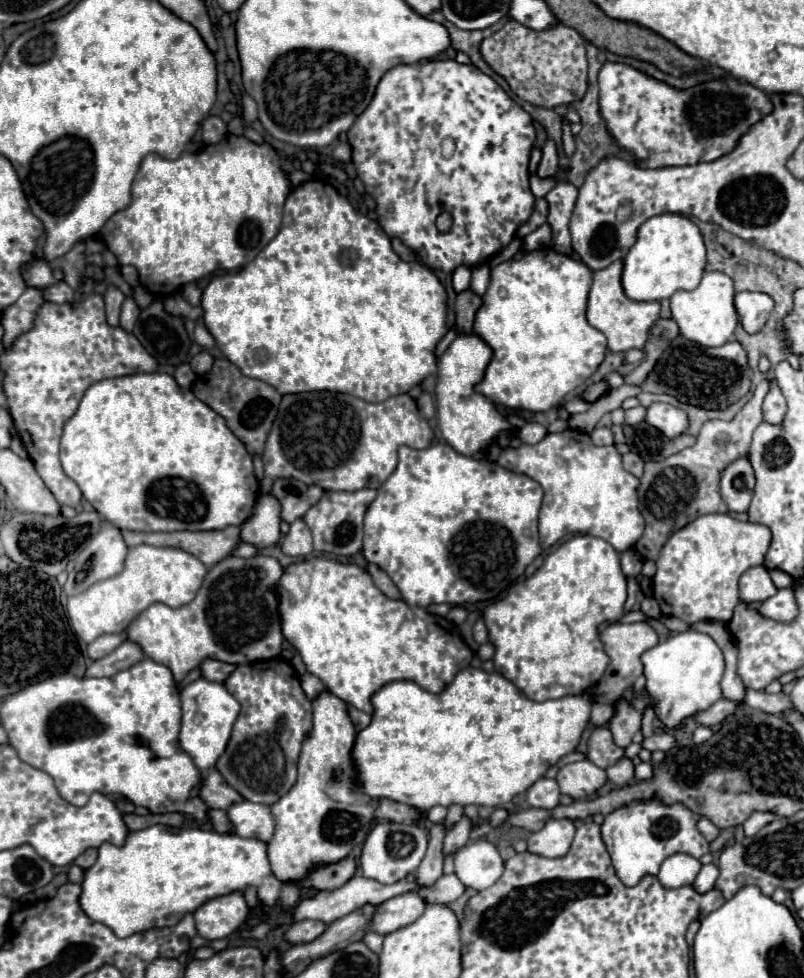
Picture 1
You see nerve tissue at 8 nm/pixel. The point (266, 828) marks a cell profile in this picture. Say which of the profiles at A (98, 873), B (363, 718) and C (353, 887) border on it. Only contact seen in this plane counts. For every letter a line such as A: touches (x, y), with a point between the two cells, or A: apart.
A: touches (250, 837)
B: apart
C: apart

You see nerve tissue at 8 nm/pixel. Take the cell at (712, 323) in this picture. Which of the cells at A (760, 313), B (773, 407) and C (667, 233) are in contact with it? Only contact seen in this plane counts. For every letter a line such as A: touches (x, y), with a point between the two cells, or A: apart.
A: touches (735, 308)
B: apart
C: touches (689, 289)

